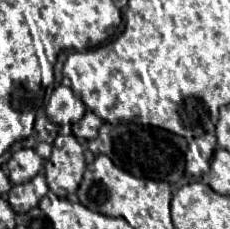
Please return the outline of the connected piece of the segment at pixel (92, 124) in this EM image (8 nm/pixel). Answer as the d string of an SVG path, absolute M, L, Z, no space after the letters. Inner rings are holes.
M87 111L87 115L83 115L83 119L79 121L79 127L77 127L77 137L83 137L87 141L95 139L97 137L97 131L101 127L103 119L99 119L93 111Z

